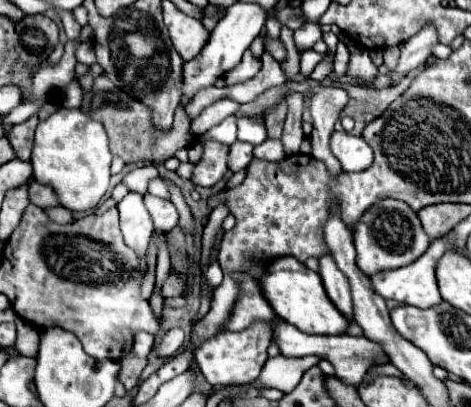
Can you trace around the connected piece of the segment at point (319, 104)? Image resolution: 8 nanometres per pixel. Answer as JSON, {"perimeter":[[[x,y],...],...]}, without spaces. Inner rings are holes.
{"perimeter":[[[324,86],[318,92],[310,94],[308,106],[312,106],[312,156],[324,160],[328,170],[340,174],[342,168],[338,160],[332,156],[330,148],[326,148],[330,132],[334,132],[334,124],[340,118],[344,106],[348,104],[348,92],[338,86]]]}

